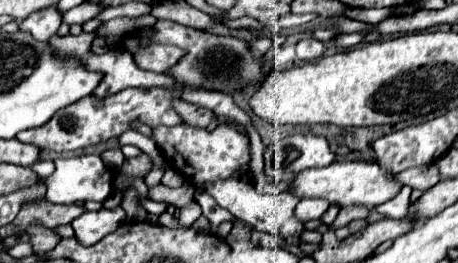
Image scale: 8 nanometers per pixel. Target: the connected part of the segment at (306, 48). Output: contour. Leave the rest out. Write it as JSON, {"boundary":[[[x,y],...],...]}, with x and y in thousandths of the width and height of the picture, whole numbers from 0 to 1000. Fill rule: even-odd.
{"boundary":[[[670,137],[670,144],[662,144],[662,152],[653,152],[644,167],[644,198],[648,198],[648,221],[653,228],[679,236],[679,228],[692,228],[692,221],[705,213],[710,175],[705,175],[705,160],[688,152],[683,137]]]}

